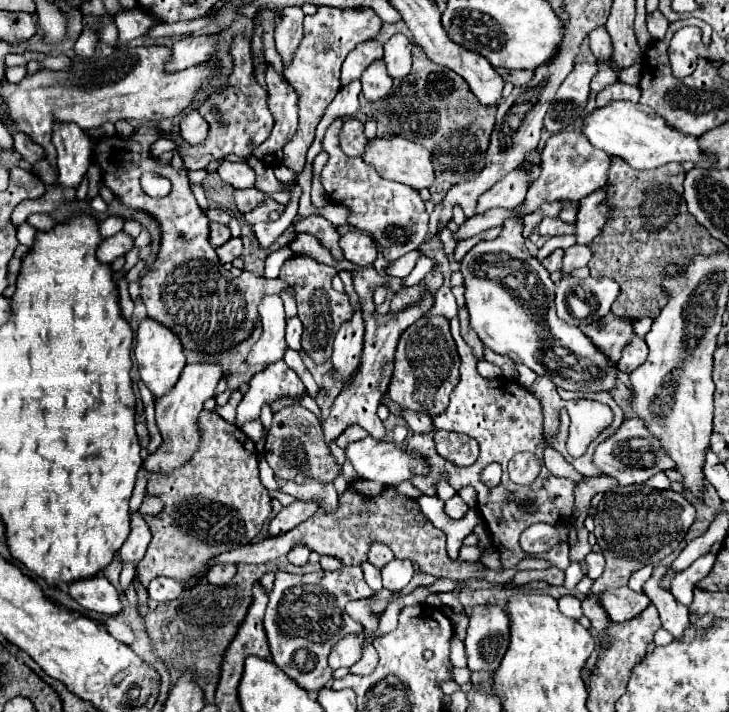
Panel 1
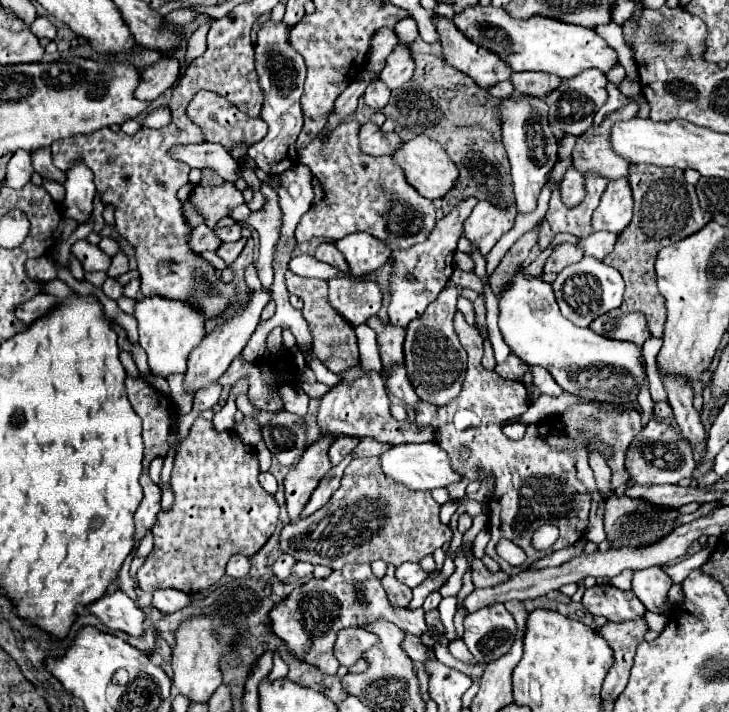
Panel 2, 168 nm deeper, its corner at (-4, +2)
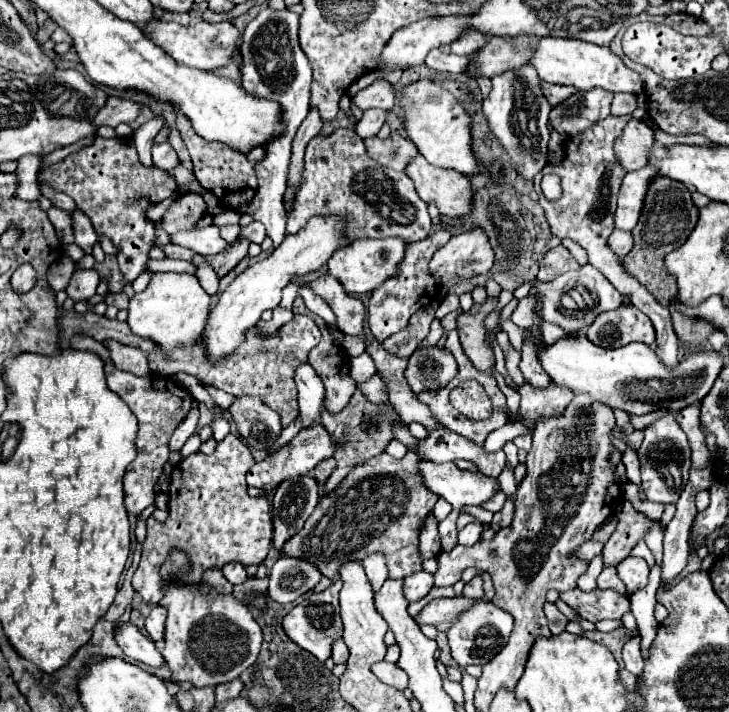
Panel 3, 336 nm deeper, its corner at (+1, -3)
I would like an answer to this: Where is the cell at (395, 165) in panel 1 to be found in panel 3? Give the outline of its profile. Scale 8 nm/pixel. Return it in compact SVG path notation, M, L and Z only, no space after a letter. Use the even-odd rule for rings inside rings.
M416 155L406 167L406 175L414 181L416 193L426 203L434 203L442 215L462 217L470 213L472 189L462 173L434 167L422 155Z

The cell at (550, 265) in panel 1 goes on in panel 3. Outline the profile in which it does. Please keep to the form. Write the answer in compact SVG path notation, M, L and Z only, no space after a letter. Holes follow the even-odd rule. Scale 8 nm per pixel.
M558 245L554 249L550 249L542 261L540 261L540 281L552 281L556 279L560 273L566 273L566 271L574 271L578 269L578 261L572 257L572 253L564 247L564 245Z

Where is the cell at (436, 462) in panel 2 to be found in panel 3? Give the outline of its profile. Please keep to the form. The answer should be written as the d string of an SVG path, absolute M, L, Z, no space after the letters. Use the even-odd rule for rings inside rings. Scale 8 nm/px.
M418 461L418 475L420 475L422 483L426 485L426 489L440 495L440 497L444 497L454 507L456 513L458 513L458 509L462 505L480 505L480 503L488 501L496 493L492 477L484 477L482 473L462 471L454 463L438 465L438 463L432 463L432 461Z

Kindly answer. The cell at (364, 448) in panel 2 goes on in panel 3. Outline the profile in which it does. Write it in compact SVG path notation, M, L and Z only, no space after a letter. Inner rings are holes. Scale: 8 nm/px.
M392 439L392 441L386 445L386 449L384 449L384 453L392 455L394 459L402 459L402 457L406 455L406 451L408 451L408 447L406 447L406 445L402 445L402 443L400 443L400 441L396 441L396 439Z

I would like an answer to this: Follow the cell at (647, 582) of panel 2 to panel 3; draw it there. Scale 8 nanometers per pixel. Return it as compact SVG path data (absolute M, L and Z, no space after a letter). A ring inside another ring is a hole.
M630 555L624 561L620 561L616 569L618 569L618 577L626 585L626 593L628 595L632 595L638 589L648 585L648 573L650 573L650 569L648 569L644 559L638 559L638 557Z

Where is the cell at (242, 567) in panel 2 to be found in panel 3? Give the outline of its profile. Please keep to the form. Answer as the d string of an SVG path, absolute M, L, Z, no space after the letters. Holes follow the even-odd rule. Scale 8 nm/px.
M228 563L224 569L222 569L224 577L232 583L232 585L238 585L238 583L244 583L248 579L248 573L244 569L244 565L240 563Z

